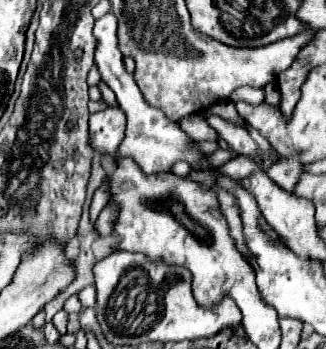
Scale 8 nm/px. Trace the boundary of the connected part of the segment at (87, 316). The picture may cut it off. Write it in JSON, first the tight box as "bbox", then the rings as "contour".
{"bbox":[80,308,98,332],"contour":[[[86,308],[80,312],[80,328],[82,332],[88,332],[88,330],[94,332],[94,328],[98,328],[98,322],[94,318],[94,308]]]}

